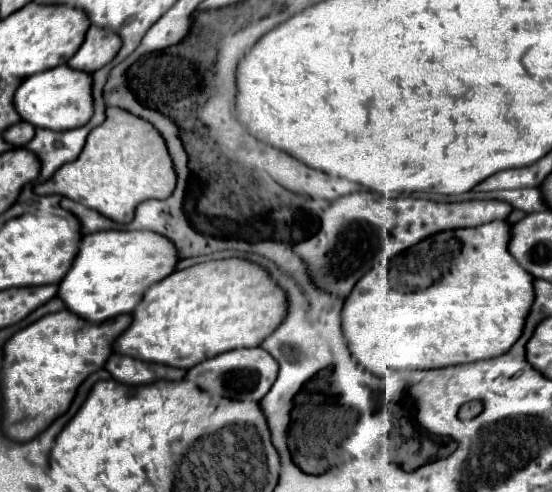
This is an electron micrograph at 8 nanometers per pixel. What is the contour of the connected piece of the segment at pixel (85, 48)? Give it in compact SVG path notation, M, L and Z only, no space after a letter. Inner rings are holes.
M88 28L84 44L68 60L68 66L90 74L106 66L114 58L114 52L118 52L118 36L114 32L106 32L104 28Z

